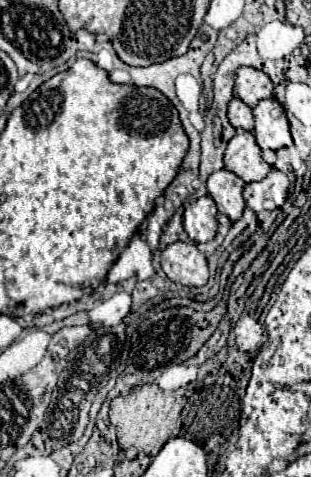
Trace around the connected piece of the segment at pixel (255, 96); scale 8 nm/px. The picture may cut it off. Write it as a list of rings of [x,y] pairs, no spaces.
[[[241,67],[235,79],[235,93],[245,105],[255,107],[261,99],[267,99],[273,95],[273,81],[269,79],[267,73],[259,69]]]

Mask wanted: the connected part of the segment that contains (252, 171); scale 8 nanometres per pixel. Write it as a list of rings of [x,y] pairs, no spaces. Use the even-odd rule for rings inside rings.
[[[239,129],[225,149],[225,169],[239,175],[245,183],[261,181],[273,169],[263,161],[253,133]]]

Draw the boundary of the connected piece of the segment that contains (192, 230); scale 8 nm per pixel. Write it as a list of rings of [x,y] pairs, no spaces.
[[[209,195],[193,201],[183,213],[183,225],[185,225],[185,231],[191,241],[195,241],[195,243],[211,241],[219,227],[215,201]]]

